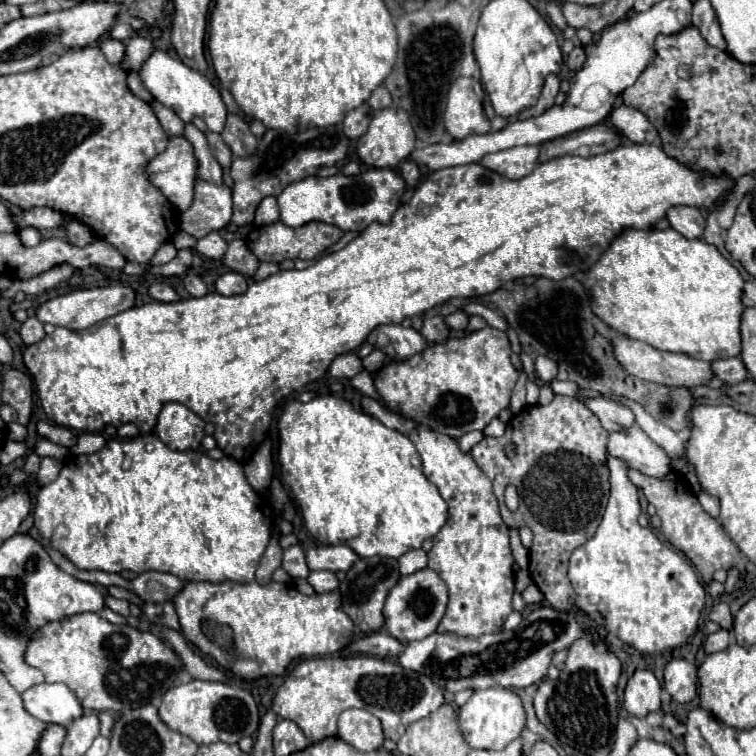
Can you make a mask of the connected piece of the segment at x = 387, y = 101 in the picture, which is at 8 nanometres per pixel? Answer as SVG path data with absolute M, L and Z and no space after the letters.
M379 86L379 88L373 90L373 94L371 94L371 98L367 100L367 104L373 106L375 112L377 112L377 110L383 110L385 106L391 106L391 94L387 92L385 86Z

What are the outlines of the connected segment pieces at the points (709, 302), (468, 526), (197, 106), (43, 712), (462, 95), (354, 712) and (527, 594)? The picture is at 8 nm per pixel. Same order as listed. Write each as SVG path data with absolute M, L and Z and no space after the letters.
M667 228L667 230L625 230L623 234L619 234L611 246L605 250L605 254L595 262L595 266L587 272L587 280L583 282L585 288L591 292L591 310L605 322L609 324L613 330L633 338L633 340L641 340L657 350L667 350L667 352L681 352L687 354L691 358L697 360L707 360L713 362L713 358L731 358L731 356L739 356L741 354L741 334L739 334L739 324L741 324L741 314L745 310L741 296L743 296L743 286L745 280L739 274L739 270L723 258L723 254L713 246L707 244L705 240L687 240L683 238L677 230Z
M417 426L409 438L421 454L423 474L439 488L449 506L449 518L433 538L433 548L429 552L429 568L435 570L449 588L449 604L437 630L441 634L451 632L457 636L497 632L513 612L511 596L515 590L515 576L509 528L501 520L491 480L473 462L471 454L459 450L451 436Z
M155 50L151 58L141 66L141 78L145 88L153 94L153 98L169 106L183 122L189 124L189 122L195 122L195 118L201 118L205 122L205 128L217 134L221 134L221 130L225 128L227 106L221 100L219 90L201 72L185 66L181 60L171 58L163 50Z
M37 684L21 694L25 710L43 720L61 726L69 726L69 722L83 716L83 708L77 702L75 694L65 684Z
M457 78L449 90L445 128L453 140L487 134L491 124L483 112L483 88L475 78Z
M349 708L339 716L339 738L361 752L379 750L383 744L381 722L367 710Z
M535 584L527 586L527 588L525 588L525 592L523 592L521 596L523 596L523 600L525 600L529 606L539 606L539 604L545 600L545 596L541 594L541 590L537 590L537 586L535 586Z

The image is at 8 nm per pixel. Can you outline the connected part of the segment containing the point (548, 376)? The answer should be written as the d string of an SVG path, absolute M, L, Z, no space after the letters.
M537 356L535 372L543 382L551 382L557 376L557 362L553 362L551 358L545 358L545 356Z

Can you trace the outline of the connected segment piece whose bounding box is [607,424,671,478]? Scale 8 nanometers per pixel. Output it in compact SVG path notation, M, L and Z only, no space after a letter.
M633 424L629 430L609 434L607 452L623 458L629 468L639 470L645 476L667 478L671 474L671 464L665 450L657 446L637 424Z

